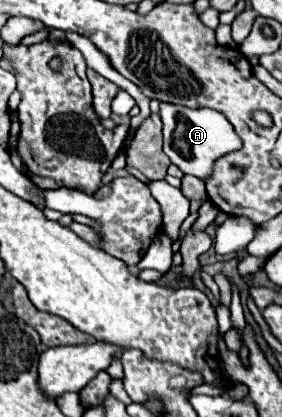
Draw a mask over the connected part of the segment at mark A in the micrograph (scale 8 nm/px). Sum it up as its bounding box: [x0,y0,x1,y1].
[160,103,242,181]

